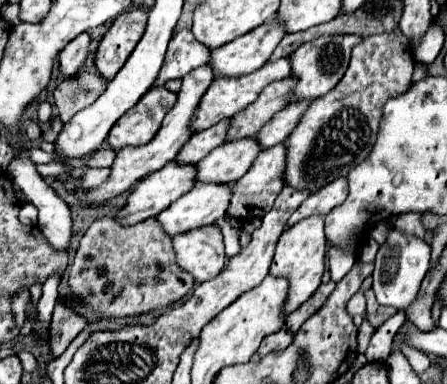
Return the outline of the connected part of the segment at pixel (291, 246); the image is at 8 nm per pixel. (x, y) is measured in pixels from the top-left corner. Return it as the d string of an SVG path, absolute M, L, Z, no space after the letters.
M312 215L308 219L302 219L300 223L296 223L292 229L284 231L276 253L274 253L274 261L270 265L270 273L274 277L284 277L288 279L288 297L286 303L282 307L284 317L292 311L296 311L308 297L312 297L312 293L318 289L322 273L326 267L326 235L324 235L324 217Z

